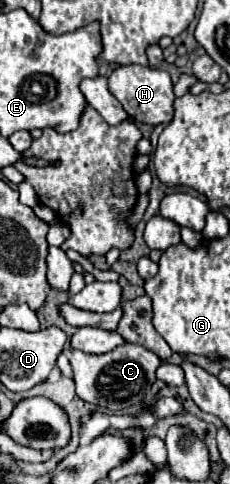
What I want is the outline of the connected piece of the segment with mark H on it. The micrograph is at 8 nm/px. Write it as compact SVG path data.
M143 65L117 67L109 75L109 91L117 97L117 101L123 105L123 109L129 113L129 117L137 123L157 125L157 123L169 123L173 119L175 95L171 89L171 77L163 69L143 67Z

